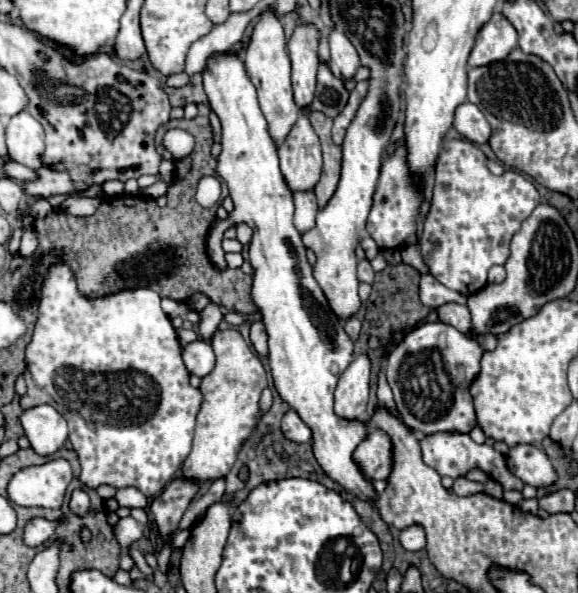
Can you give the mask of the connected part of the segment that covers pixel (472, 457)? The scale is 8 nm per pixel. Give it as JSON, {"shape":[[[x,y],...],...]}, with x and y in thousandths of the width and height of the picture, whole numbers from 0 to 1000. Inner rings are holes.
{"shape":[[[749,730],[749,734],[732,734],[728,744],[728,761],[732,761],[732,777],[749,788],[760,801],[777,801],[784,808],[801,804],[811,791],[829,788],[836,791],[849,808],[856,808],[860,815],[870,818],[870,825],[905,825],[905,811],[891,811],[891,801],[877,791],[874,784],[874,771],[867,764],[860,764],[849,750],[825,750],[808,730]]]}

